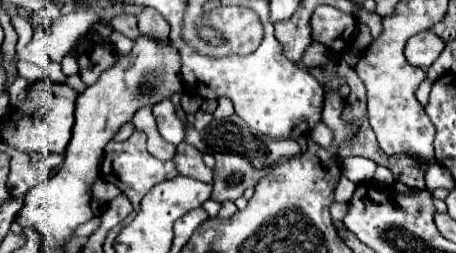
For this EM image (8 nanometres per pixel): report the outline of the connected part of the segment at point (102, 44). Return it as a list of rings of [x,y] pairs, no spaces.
[[[90,33],[78,37],[74,47],[70,49],[70,55],[76,57],[80,67],[78,75],[86,83],[86,87],[94,85],[100,73],[118,61],[116,47],[110,41],[92,41]]]

